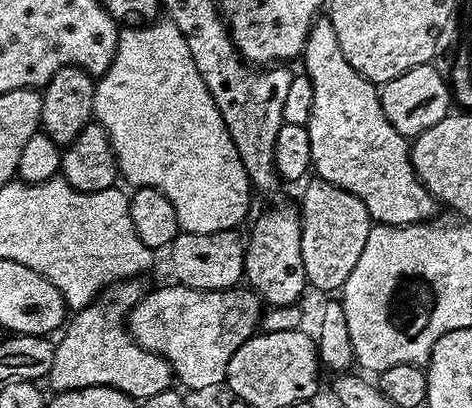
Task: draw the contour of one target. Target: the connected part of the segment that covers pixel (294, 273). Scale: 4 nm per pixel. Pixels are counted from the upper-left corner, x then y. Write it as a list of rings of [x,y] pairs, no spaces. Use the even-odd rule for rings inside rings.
[[[298,205],[275,206],[255,223],[251,235],[246,235],[243,252],[243,277],[246,285],[259,295],[268,307],[293,305],[309,290],[305,264],[301,260],[301,228],[303,219]]]

